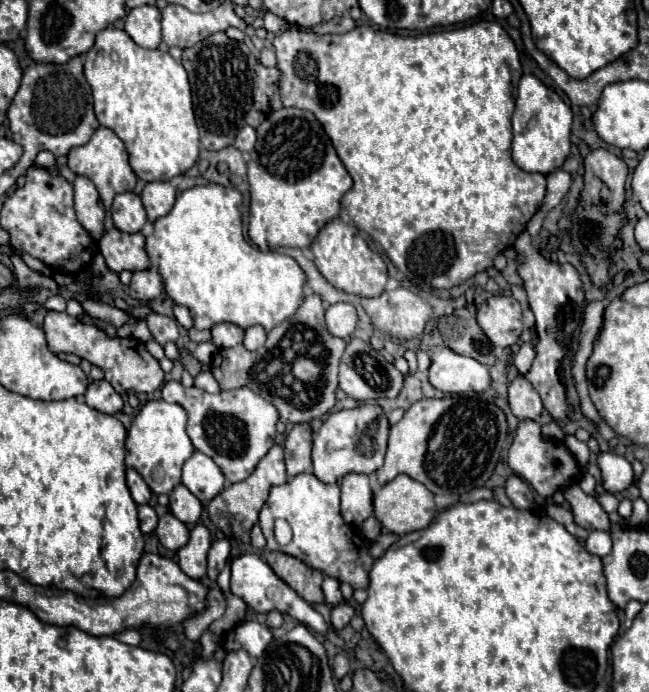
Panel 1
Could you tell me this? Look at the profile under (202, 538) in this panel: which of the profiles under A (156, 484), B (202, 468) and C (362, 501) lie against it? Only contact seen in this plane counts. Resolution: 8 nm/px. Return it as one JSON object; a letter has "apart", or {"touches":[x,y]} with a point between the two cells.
{"A":"apart","B":"apart","C":"apart"}

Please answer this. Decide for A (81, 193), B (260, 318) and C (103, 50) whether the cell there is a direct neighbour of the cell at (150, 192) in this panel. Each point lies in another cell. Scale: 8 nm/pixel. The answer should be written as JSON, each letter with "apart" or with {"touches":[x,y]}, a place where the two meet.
{"A":"apart","B":{"touches":[168,211]},"C":{"touches":[155,180]}}

